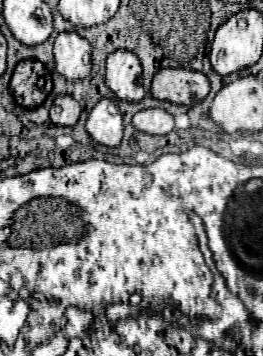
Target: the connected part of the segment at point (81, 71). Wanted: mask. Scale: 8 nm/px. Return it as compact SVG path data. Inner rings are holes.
M76 32L60 34L54 42L54 60L68 82L84 80L92 72L92 46Z

